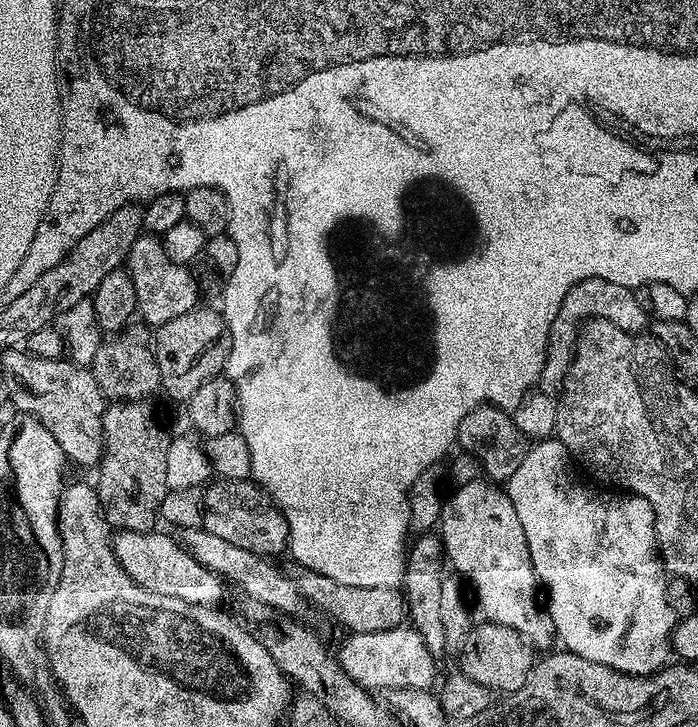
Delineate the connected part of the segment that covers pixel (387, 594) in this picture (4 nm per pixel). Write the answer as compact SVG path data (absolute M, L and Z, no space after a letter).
M289 563L285 573L295 582L307 603L314 604L336 620L349 633L376 633L401 627L407 619L406 600L397 587L345 586L298 563Z

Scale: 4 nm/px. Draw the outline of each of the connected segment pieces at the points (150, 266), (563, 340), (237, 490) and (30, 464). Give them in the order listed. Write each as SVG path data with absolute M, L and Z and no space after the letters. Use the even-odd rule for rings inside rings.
M141 234L134 246L130 246L130 254L126 261L128 273L134 282L136 306L143 323L148 326L159 326L170 322L170 318L178 318L178 314L186 314L197 307L202 289L197 277L192 274L191 267L173 264L166 254L163 243L155 235Z
M592 276L589 280L581 280L573 288L567 289L564 293L562 306L554 318L552 329L548 335L548 353L546 354L544 369L538 381L539 391L555 397L560 389L563 388L564 379L572 365L572 359L576 356L574 333L585 320L589 318L609 320L614 322L614 326L618 326L627 332L643 333L649 327L650 316L642 300L642 305L640 305L640 300L636 296L639 295L633 289L618 286L614 282L606 282L597 276ZM643 307L646 313L644 313Z
M217 479L203 489L203 494L202 527L210 534L215 534L218 538L226 538L226 542L234 542L234 546L263 556L275 556L274 554L283 553L287 549L288 524L283 514L251 479Z
M42 423L37 428L26 426L22 432L22 442L14 442L12 462L16 474L18 474L18 490L22 504L30 516L30 522L40 538L42 544L62 544L60 537L60 525L56 523L56 515L60 513L60 493L64 491L66 484L64 480L64 464L66 457L58 442L55 440L50 429Z

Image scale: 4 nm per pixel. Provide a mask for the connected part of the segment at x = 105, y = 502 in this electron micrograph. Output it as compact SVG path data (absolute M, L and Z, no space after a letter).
M125 400L107 405L102 418L104 431L104 453L100 458L98 472L100 477L94 480L96 499L100 511L109 529L122 532L150 532L157 527L162 498L170 489L166 486L166 450L168 449L169 433L160 429L156 421L156 412L148 400Z

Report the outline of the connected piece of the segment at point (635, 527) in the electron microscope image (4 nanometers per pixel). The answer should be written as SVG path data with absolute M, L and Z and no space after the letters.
M555 438L538 440L525 451L522 462L518 462L518 470L514 470L514 474L510 474L506 482L510 502L514 502L514 510L518 510L518 522L522 522L522 530L526 530L526 542L530 546L530 558L536 571L537 581L542 585L543 591L544 588L548 591L546 611L556 627L556 640L564 643L561 645L567 651L578 654L578 658L590 658L590 662L598 662L614 672L624 672L628 676L651 676L669 663L672 629L675 628L678 619L666 602L669 577L664 571L664 563L660 561L660 553L656 547L656 515L650 502L646 502L646 498L634 496L631 492L601 490L599 487L587 488L582 481L572 477L568 464L570 465L570 457L561 440Z

